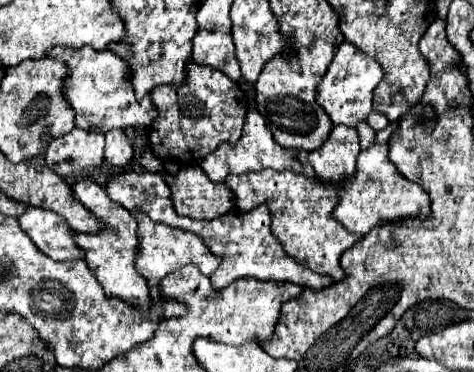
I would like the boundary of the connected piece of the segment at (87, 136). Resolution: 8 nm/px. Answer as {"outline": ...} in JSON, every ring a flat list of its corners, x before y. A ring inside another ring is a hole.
{"outline":[[75,127,65,137,53,139,45,151,45,163,57,175,71,175,101,165,105,137,97,131]]}

